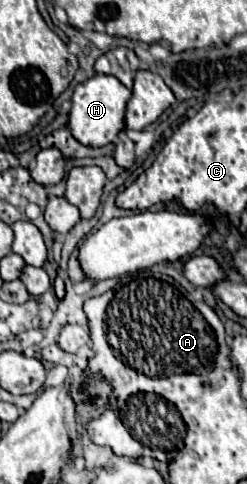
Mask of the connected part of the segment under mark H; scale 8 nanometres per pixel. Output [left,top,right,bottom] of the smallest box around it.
[68,75,132,147]

